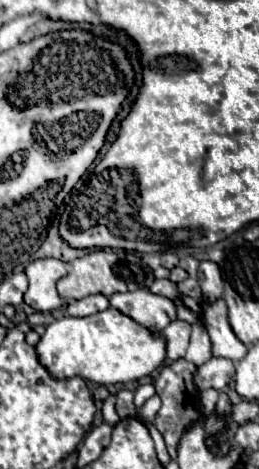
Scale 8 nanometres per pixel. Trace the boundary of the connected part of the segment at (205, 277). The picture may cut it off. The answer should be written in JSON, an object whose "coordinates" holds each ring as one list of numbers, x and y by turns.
{"coordinates":[[201,261,197,277,199,277,201,291,203,291,203,299,207,303,213,303,213,301,221,299,221,295,223,295,223,279,221,279,217,263]]}

